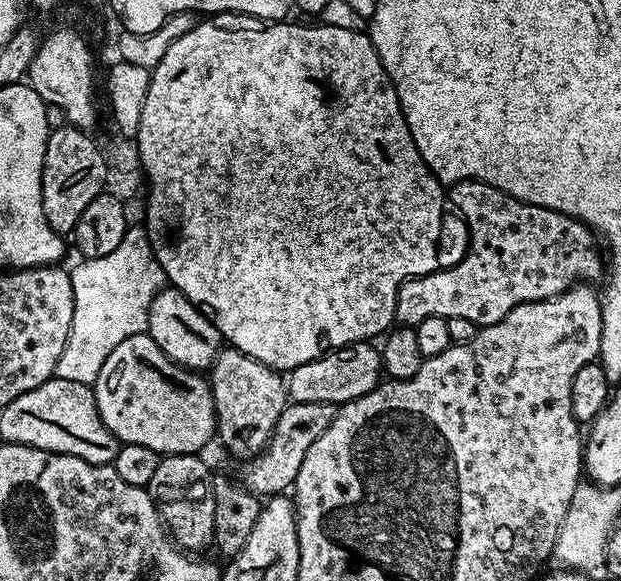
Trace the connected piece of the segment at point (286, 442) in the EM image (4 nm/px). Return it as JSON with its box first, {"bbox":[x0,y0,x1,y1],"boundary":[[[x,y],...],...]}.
{"bbox":[240,402,336,497],"boundary":[[[291,402],[280,413],[280,421],[276,421],[274,438],[270,440],[265,451],[258,452],[245,464],[240,476],[241,482],[259,497],[273,497],[291,490],[296,481],[296,473],[300,473],[300,465],[304,462],[304,453],[328,429],[334,419],[336,410],[333,403],[295,403]]]}

